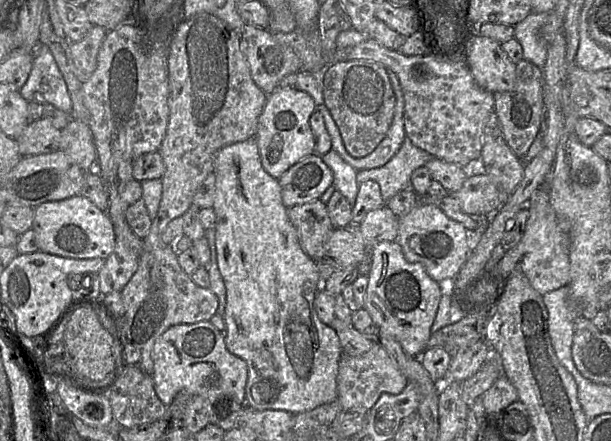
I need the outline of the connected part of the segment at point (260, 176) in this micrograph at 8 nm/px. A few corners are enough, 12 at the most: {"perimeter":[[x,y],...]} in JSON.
{"perimeter":[[255,137],[220,149],[227,350],[255,410],[337,399],[342,348]]}

